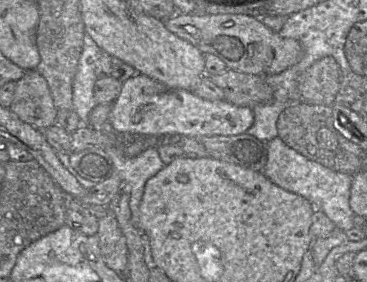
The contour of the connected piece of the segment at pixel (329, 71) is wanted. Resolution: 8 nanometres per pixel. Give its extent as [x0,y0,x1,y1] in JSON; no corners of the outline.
[297,56,342,107]

